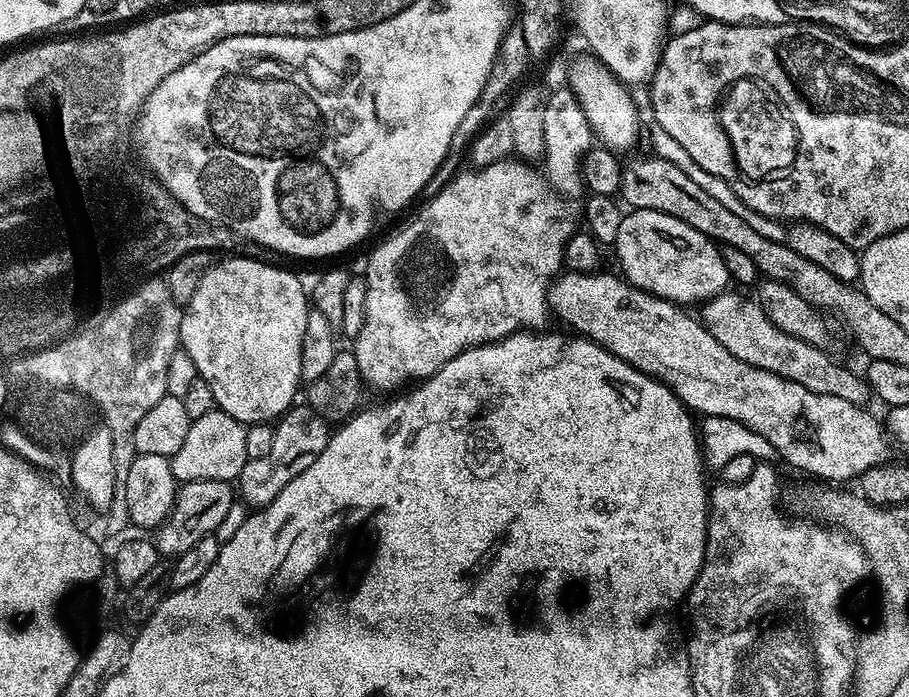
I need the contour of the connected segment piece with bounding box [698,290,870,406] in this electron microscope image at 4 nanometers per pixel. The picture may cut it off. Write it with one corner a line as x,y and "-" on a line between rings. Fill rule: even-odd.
725,290
711,300
703,301
698,312
698,319
704,329
734,358
742,358
755,368
766,370
786,378
790,382
798,382
798,386
806,386
806,390
814,390
814,394
830,394
830,398
843,398
844,401
861,406
870,400
870,389
867,379
858,376
848,368
843,368
836,360
828,357
829,353
822,348
815,348
774,326
755,299
747,300
733,290
-
704,308
704,309
703,309

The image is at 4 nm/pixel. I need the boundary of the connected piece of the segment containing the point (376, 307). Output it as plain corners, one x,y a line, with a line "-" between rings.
513,159
502,160
497,164
479,170
461,171
443,185
444,188
401,232
384,240
372,252
368,260
368,294
366,298
366,322
362,330
354,337
354,351
358,358
358,370
365,381
376,388
400,388
413,382
427,380
446,362
450,362
467,348
478,348
481,344
492,344
505,336
521,330
540,330
545,327
544,319
549,319
548,286
556,279
564,262
564,247
574,231
572,225
572,204
568,200
555,200
550,193
544,192
542,185
536,181
529,165
515,162

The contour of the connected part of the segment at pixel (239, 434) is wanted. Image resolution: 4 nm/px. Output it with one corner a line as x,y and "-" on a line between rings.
213,410
203,418
192,421
190,434
182,442
182,450
170,458
172,472
177,481
185,480
227,480
235,481
248,461
246,454
246,427
230,418
230,414

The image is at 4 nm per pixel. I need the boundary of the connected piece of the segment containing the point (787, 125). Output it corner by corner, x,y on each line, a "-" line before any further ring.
740,79
724,94
718,115
736,169
746,179
766,180
791,169
798,158
796,126
787,111
755,79

